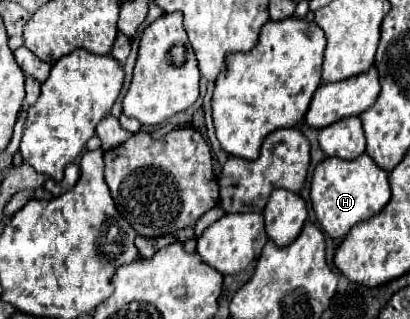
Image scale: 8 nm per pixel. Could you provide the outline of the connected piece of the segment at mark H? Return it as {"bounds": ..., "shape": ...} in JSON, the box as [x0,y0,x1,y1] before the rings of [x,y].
{"bounds":[310,152,390,240],"shape":[[[366,152],[354,160],[340,160],[336,156],[324,158],[312,174],[310,200],[316,218],[326,230],[326,234],[334,240],[342,240],[342,236],[346,236],[354,224],[372,218],[388,204],[390,200],[388,172],[380,168]]]}

